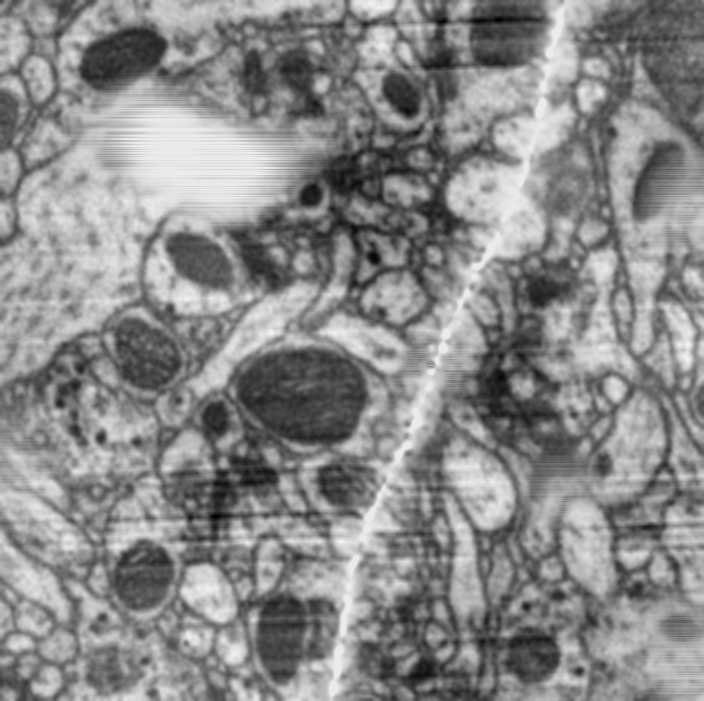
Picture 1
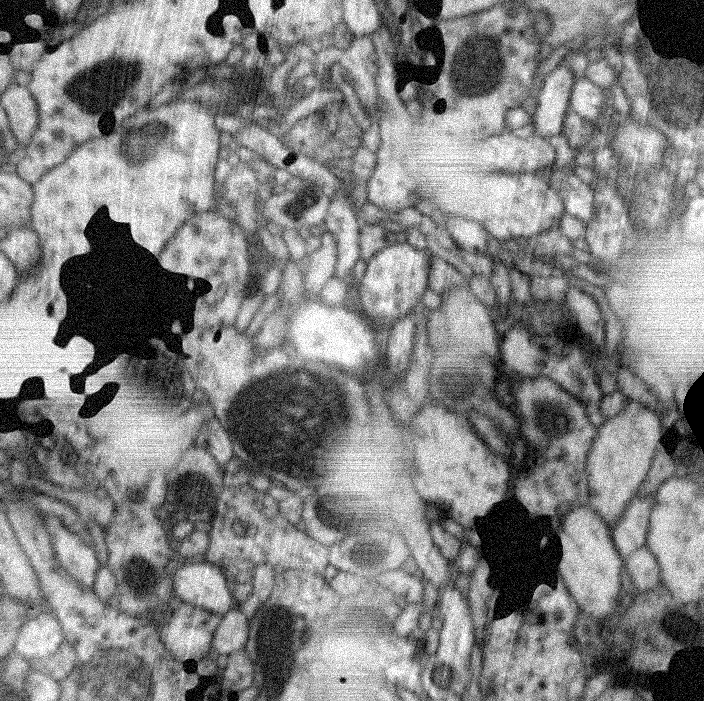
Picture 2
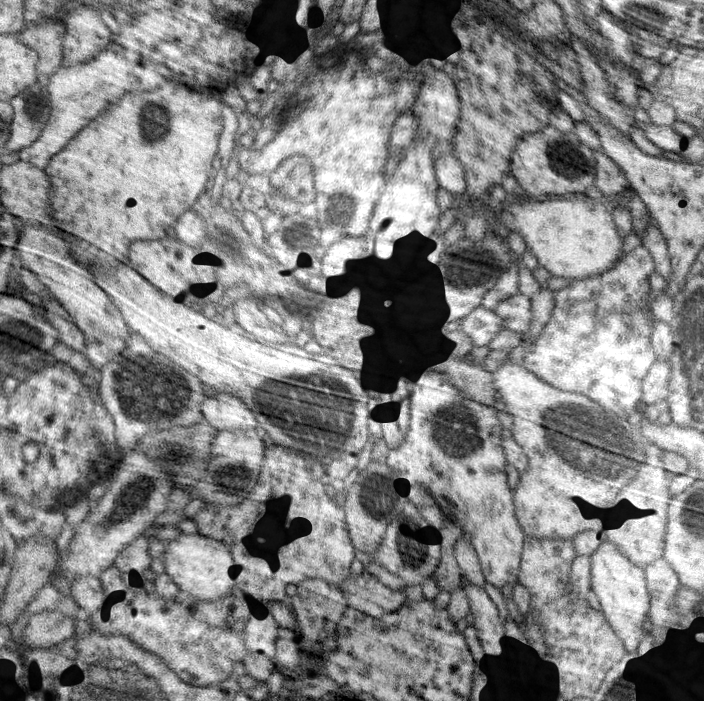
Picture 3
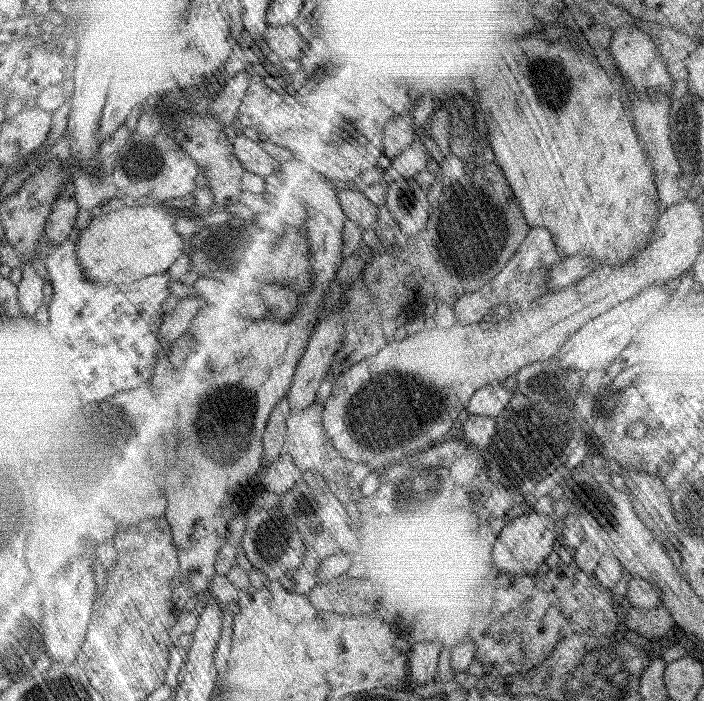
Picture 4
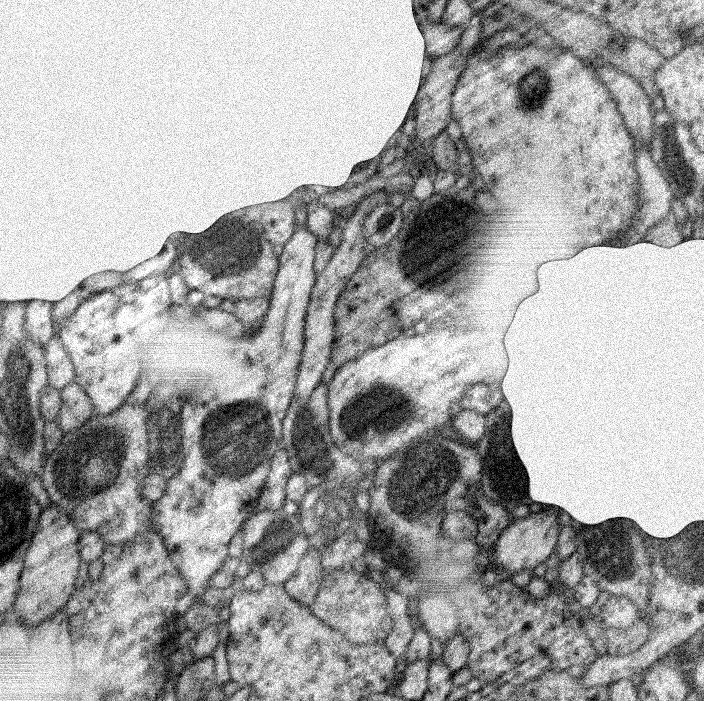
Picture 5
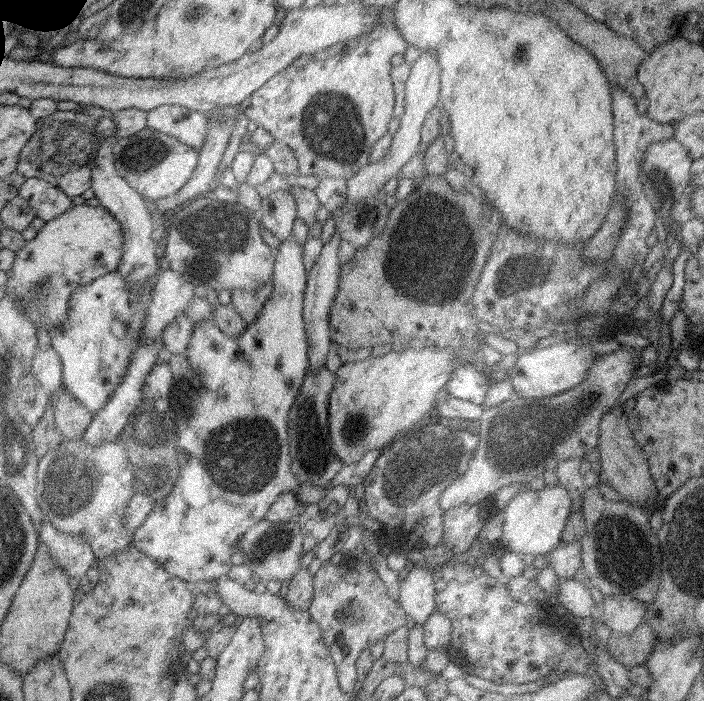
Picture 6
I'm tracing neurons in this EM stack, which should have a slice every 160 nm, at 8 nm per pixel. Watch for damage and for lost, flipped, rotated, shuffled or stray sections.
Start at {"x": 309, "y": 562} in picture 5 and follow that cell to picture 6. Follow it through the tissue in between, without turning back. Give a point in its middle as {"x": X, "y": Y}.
{"x": 300, "y": 593}

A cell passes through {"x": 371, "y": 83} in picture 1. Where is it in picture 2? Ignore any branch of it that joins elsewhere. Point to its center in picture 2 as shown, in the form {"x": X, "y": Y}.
{"x": 361, "y": 61}

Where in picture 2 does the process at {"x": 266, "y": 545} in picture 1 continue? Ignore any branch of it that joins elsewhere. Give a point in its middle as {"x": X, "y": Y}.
{"x": 262, "y": 583}

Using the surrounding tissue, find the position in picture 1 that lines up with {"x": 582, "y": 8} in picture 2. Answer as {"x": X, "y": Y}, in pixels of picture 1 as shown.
{"x": 593, "y": 9}

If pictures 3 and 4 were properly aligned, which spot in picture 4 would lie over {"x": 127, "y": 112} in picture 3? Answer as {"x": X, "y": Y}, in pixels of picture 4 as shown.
{"x": 592, "y": 103}

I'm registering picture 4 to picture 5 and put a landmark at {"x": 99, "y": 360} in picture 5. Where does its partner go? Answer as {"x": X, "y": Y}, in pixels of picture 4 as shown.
{"x": 84, "y": 360}

